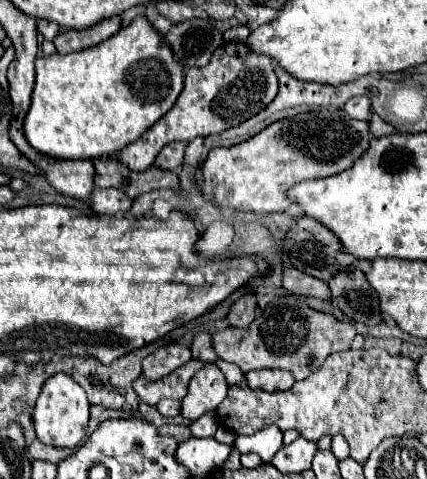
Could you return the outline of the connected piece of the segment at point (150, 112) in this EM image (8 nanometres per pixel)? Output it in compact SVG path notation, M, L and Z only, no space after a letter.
M137 16L109 40L71 54L51 54L35 60L37 82L29 114L25 118L25 136L29 144L53 158L101 158L123 150L135 142L147 128L165 116L183 90L183 64L173 56L165 38L145 16Z

